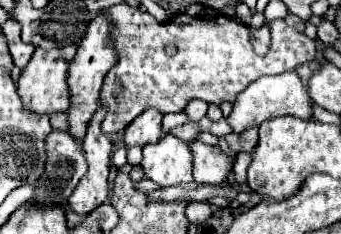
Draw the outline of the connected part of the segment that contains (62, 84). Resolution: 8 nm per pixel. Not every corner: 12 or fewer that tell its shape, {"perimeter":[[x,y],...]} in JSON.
{"perimeter":[[36,49],[16,85],[34,113],[70,107],[68,61]]}

